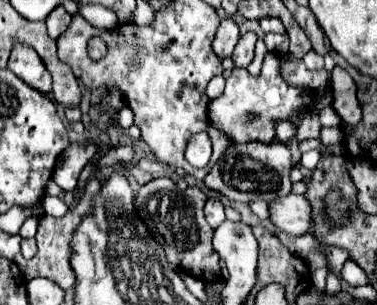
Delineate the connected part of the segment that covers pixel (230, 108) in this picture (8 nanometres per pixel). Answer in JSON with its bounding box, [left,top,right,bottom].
[209,53,311,143]

